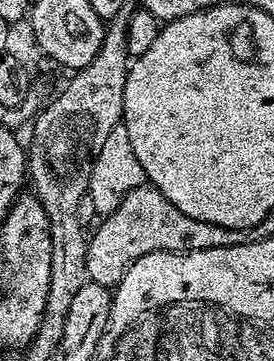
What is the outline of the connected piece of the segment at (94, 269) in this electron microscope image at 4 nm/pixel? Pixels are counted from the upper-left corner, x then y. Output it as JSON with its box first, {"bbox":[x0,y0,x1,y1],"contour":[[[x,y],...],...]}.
{"bbox":[88,185,229,289],"contour":[[[142,185],[131,189],[131,193],[123,197],[119,209],[104,216],[88,236],[88,282],[98,283],[110,289],[116,288],[121,278],[125,276],[126,267],[139,257],[147,257],[147,253],[156,251],[184,253],[229,247],[229,229],[221,231],[222,227],[224,226],[211,225],[211,221],[195,221],[195,217],[187,217],[183,209],[175,209],[175,205],[171,205],[171,201],[167,201],[167,197],[163,197],[163,193],[159,193],[159,189],[155,186]]]}

